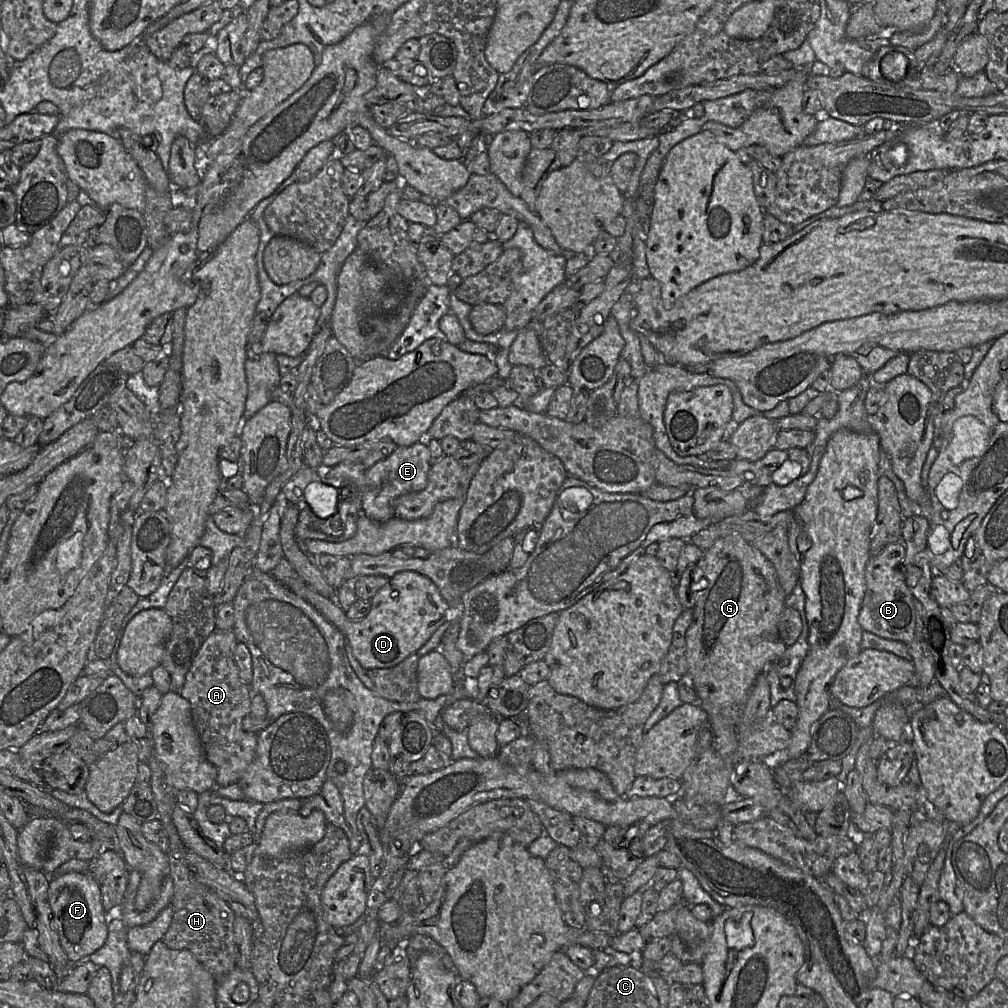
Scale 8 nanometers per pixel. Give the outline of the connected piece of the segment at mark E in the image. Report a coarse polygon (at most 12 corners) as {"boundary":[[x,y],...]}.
{"boundary":[[422,439],[367,469],[362,513],[395,517],[398,497],[422,491],[431,467]]}

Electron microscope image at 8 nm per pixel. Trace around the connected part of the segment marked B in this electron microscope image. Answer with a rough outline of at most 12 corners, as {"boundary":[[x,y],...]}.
{"boundary":[[902,539],[870,557],[858,622],[907,645],[920,686],[934,659],[915,638]]}

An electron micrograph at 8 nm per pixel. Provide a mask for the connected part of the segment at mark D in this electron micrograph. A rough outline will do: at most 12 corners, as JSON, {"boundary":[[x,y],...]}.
{"boundary":[[392,576],[350,620],[302,578],[286,587],[344,634],[366,669],[391,668],[447,620],[435,583]]}

